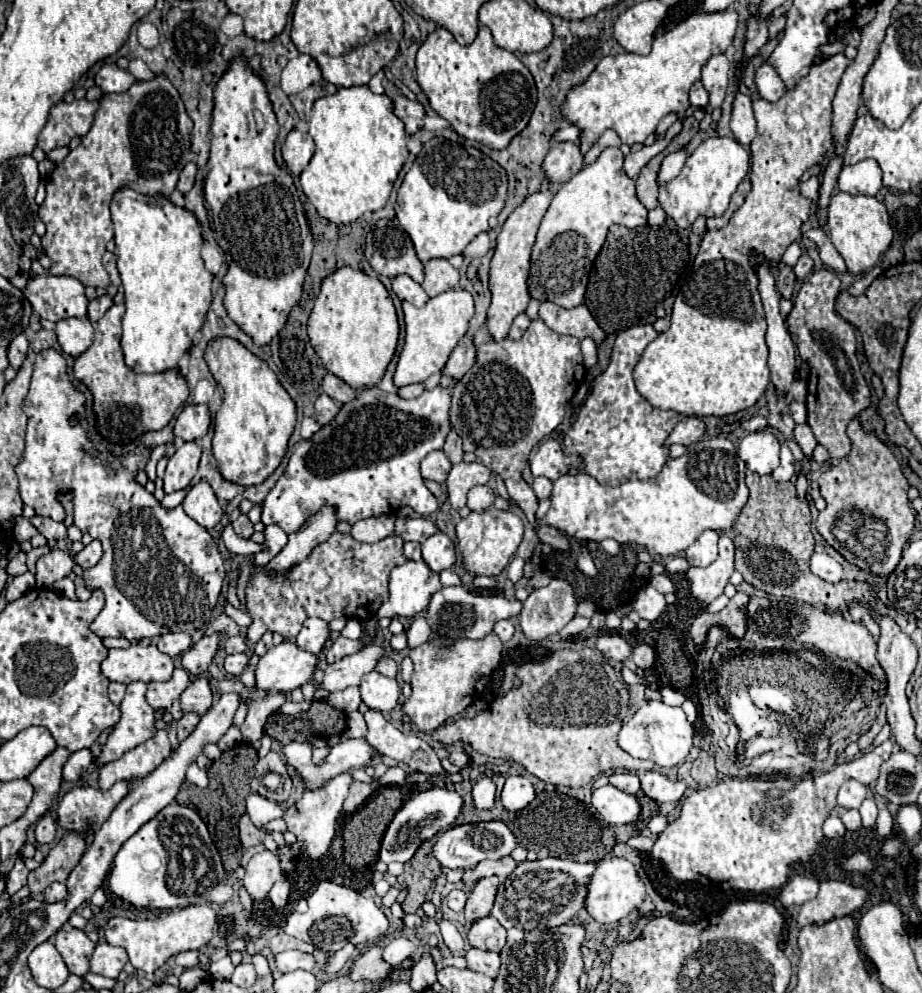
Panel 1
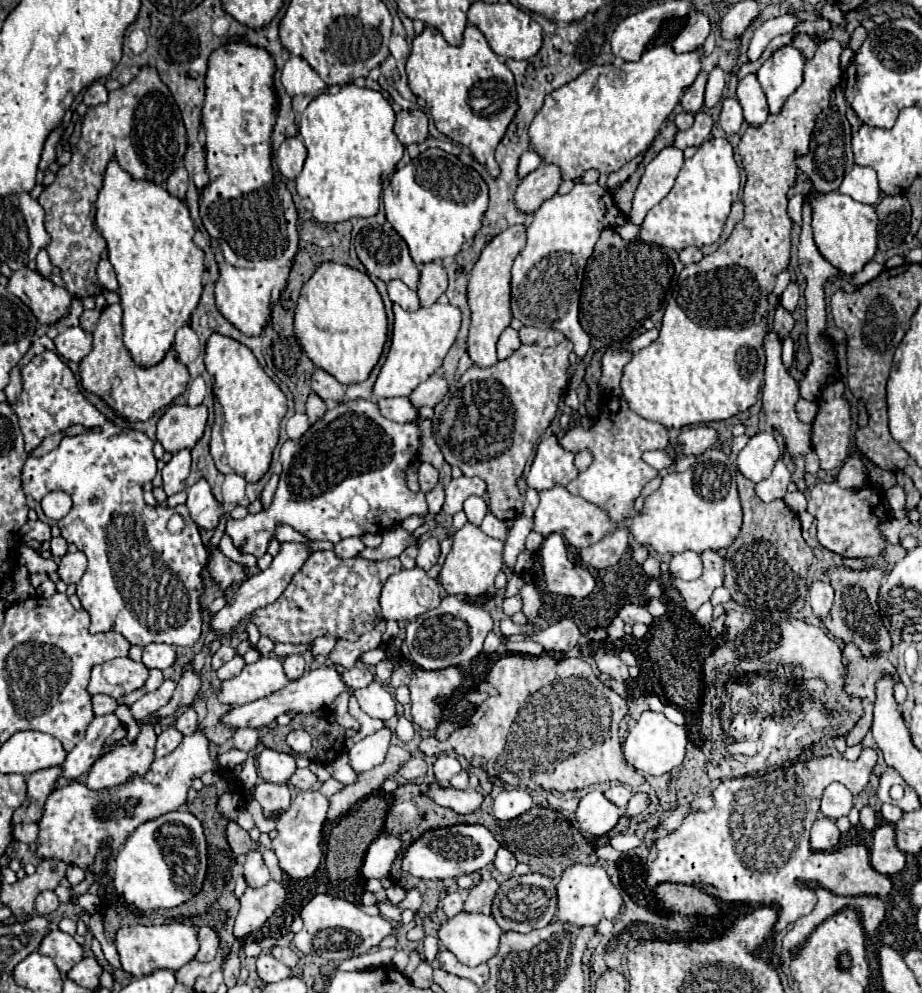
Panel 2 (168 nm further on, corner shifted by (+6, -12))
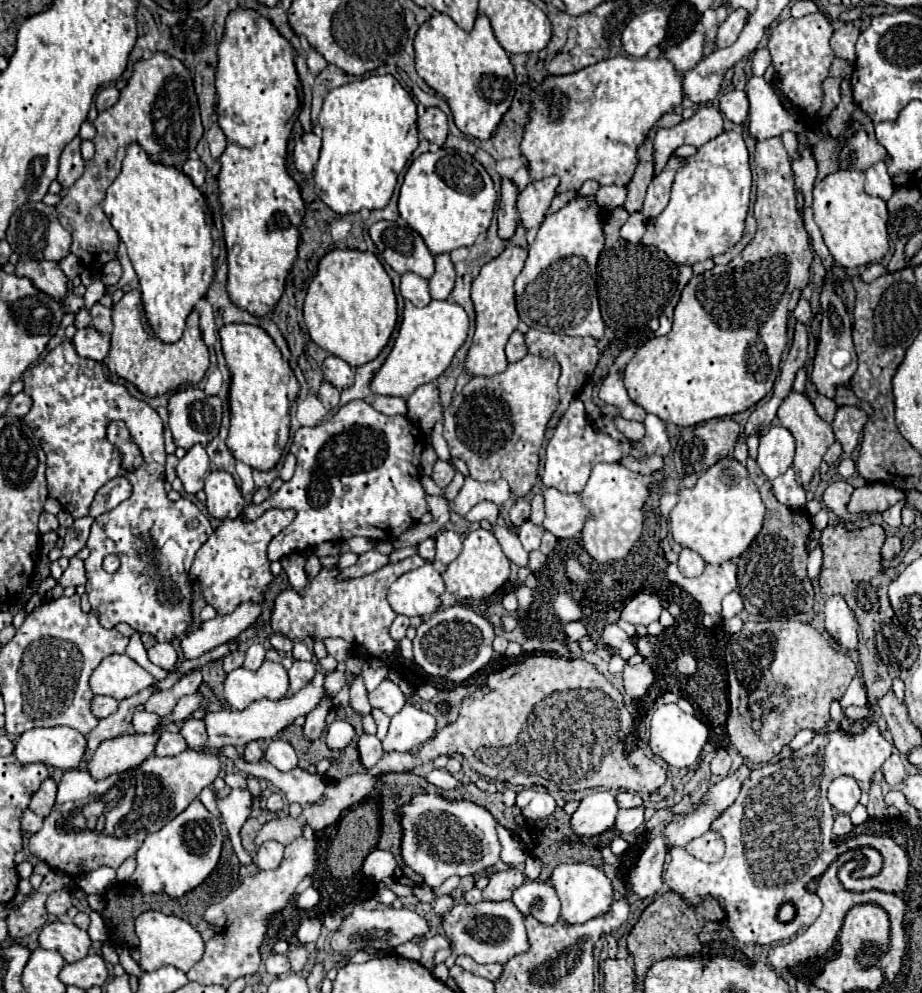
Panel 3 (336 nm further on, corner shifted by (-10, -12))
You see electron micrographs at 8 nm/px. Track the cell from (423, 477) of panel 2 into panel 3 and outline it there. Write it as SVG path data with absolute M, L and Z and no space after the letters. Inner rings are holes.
M438 460L434 464L434 472L432 472L432 480L440 486L440 488L446 488L454 478L454 468L448 464L448 462L442 462Z

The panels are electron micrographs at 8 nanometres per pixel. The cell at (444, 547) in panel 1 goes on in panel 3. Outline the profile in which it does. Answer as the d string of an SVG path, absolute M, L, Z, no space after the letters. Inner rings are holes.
M442 530L436 534L436 560L442 562L444 566L450 564L452 560L458 558L462 550L462 540L456 532L452 530Z

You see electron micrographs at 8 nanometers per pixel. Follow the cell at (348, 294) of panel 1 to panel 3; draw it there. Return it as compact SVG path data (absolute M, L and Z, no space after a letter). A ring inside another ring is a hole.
M332 250L320 264L304 300L304 322L312 340L342 358L352 368L374 360L390 342L396 328L396 296L392 280L370 252Z

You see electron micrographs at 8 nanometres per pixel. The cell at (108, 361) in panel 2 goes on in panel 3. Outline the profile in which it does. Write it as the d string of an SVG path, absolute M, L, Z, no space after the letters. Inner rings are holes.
M136 290L124 294L124 298L112 306L112 342L110 352L104 358L108 370L126 382L130 382L138 392L148 398L172 394L184 384L198 384L208 370L208 348L202 342L202 334L198 328L198 312L192 312L186 322L184 336L176 344L160 342L150 328L144 330L142 324L142 300Z

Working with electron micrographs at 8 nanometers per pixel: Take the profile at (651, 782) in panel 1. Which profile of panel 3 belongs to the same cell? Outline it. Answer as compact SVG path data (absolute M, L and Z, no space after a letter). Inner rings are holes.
M644 806L630 808L630 810L620 810L620 816L616 818L616 830L620 830L622 834L634 832L642 824L644 824Z

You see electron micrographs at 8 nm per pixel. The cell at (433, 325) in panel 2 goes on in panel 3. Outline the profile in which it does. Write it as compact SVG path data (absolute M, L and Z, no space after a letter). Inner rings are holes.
M432 300L424 308L418 308L412 302L406 302L404 318L400 324L398 338L394 342L394 348L390 356L386 358L386 364L382 364L380 372L370 382L370 390L374 394L408 398L418 386L434 382L450 366L454 354L464 344L468 336L468 328L470 328L468 314L456 302Z

